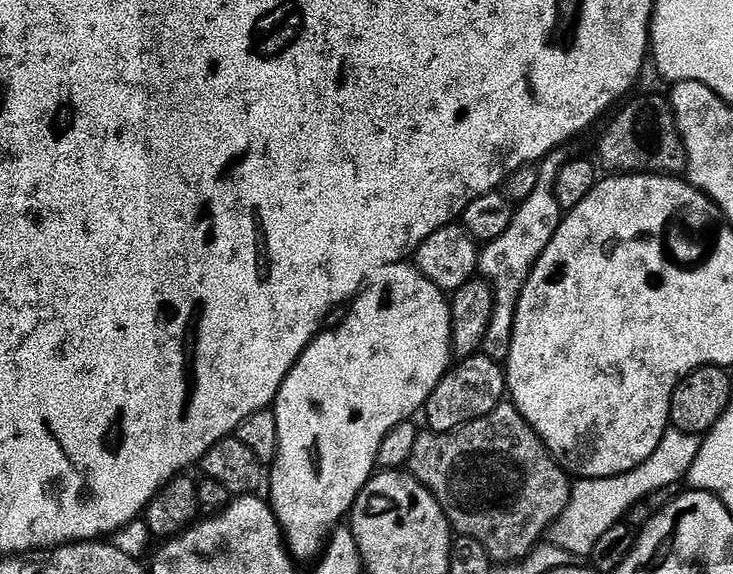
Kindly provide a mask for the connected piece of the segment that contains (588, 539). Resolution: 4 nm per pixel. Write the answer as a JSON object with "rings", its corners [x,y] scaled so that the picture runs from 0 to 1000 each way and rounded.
{"rings":[[[918,744],[911,751],[903,770],[898,770],[898,784],[892,784],[892,791],[881,798],[881,805],[865,812],[865,819],[850,822],[847,829],[819,829],[808,833],[813,836],[797,836],[787,850],[784,845],[778,857],[776,878],[761,909],[750,920],[752,943],[771,955],[778,965],[797,962],[801,955],[812,956],[821,934],[839,913],[847,911],[855,901],[851,897],[872,871],[879,871],[888,857],[900,857],[915,843],[928,843],[941,812],[948,808],[958,768],[954,758],[948,760],[948,751],[928,746]]]}

